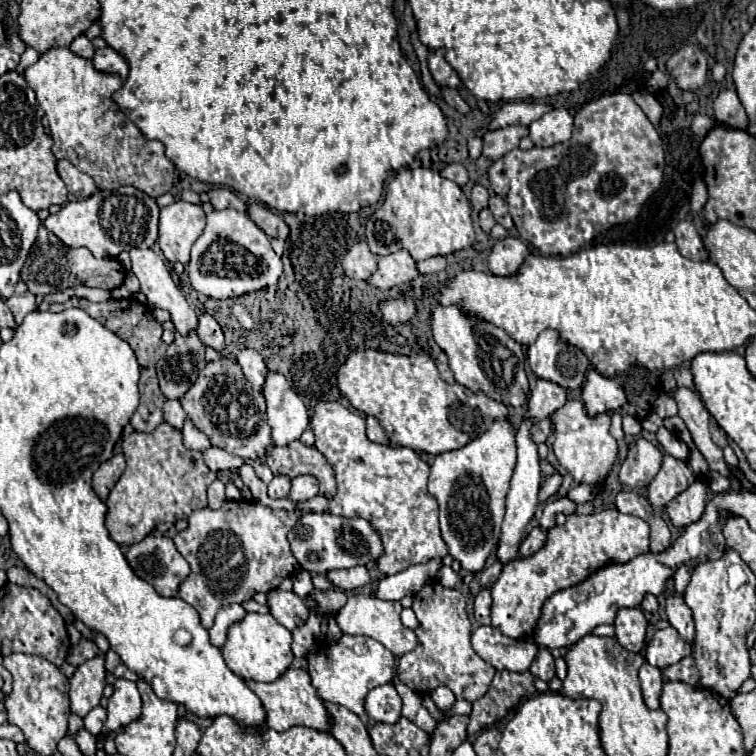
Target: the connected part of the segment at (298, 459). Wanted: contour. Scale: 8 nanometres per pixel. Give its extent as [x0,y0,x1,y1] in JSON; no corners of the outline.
[266,440,336,498]

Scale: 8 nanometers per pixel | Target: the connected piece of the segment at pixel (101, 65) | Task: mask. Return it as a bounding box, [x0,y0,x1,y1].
[92,46,130,80]

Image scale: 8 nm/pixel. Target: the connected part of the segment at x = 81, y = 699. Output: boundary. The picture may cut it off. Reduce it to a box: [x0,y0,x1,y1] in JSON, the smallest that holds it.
[70,656,106,716]

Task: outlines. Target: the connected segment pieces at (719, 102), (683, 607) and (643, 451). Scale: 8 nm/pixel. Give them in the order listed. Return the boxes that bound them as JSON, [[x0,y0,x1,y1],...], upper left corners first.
[[714,88,748,130],[666,592,694,642],[620,438,662,488]]

